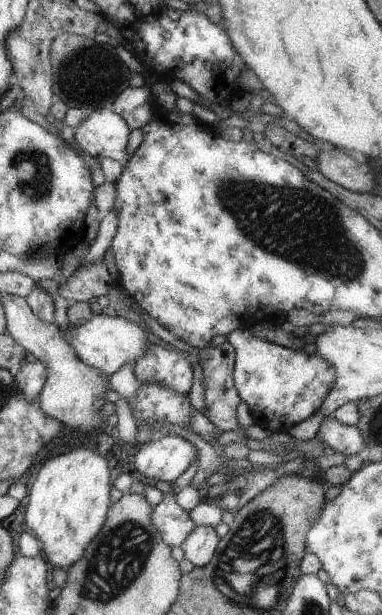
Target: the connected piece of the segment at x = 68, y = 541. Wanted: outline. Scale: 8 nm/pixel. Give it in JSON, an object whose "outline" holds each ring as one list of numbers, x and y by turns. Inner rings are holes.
{"outline":[[76,447,42,463,32,483,26,517,29,530,40,542,42,555,52,567,70,568,79,561,106,522,111,505,109,457,88,447]]}

